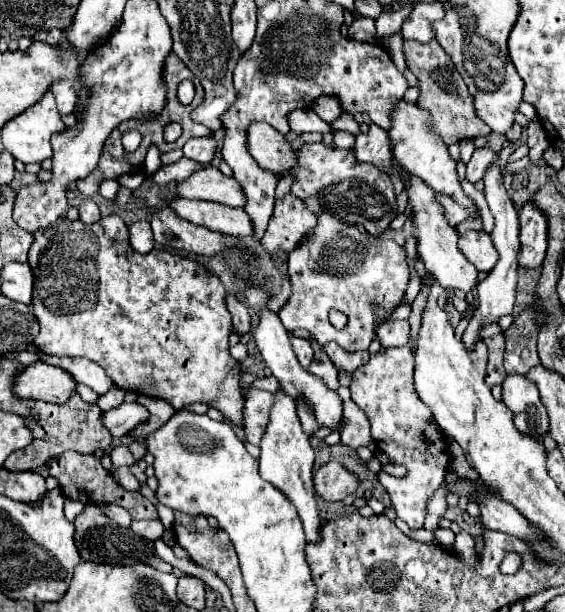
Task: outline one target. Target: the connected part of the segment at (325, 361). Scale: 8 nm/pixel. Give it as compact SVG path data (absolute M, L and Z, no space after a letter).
M316 353L316 357L314 357L312 365L308 367L308 371L314 373L314 375L318 375L318 377L322 377L322 381L330 389L338 389L340 387L340 383L338 383L338 369L336 369L336 365L332 363L332 359L328 355Z

